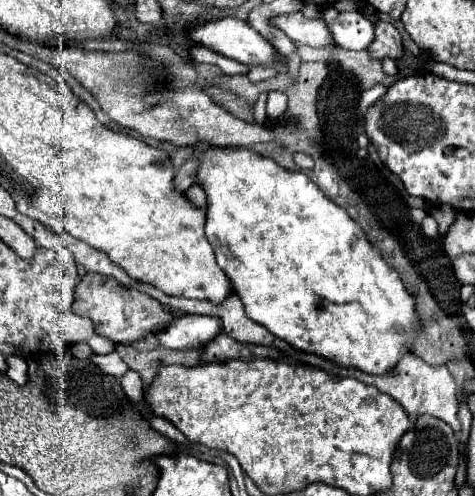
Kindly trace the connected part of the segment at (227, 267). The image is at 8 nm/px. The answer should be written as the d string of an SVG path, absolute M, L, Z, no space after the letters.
M209 147L197 157L197 173L195 173L195 183L205 191L207 195L207 223L205 223L205 235L209 245L213 247L217 255L219 267L225 271L229 277L233 291L239 295L243 301L245 313L249 319L257 321L259 325L265 325L273 335L281 337L289 345L301 351L311 351L315 355L321 355L325 359L335 361L337 365L343 367L355 367L365 373L381 375L389 371L395 361L401 357L401 353L409 351L409 343L413 341L413 335L409 335L417 327L417 315L415 315L415 301L413 297L405 291L397 271L387 265L381 259L381 253L367 241L363 229L359 223L355 223L347 211L339 205L335 205L329 197L323 195L323 191L303 173L303 171L289 171L277 165L271 157L263 157L255 153L253 149L247 147Z

